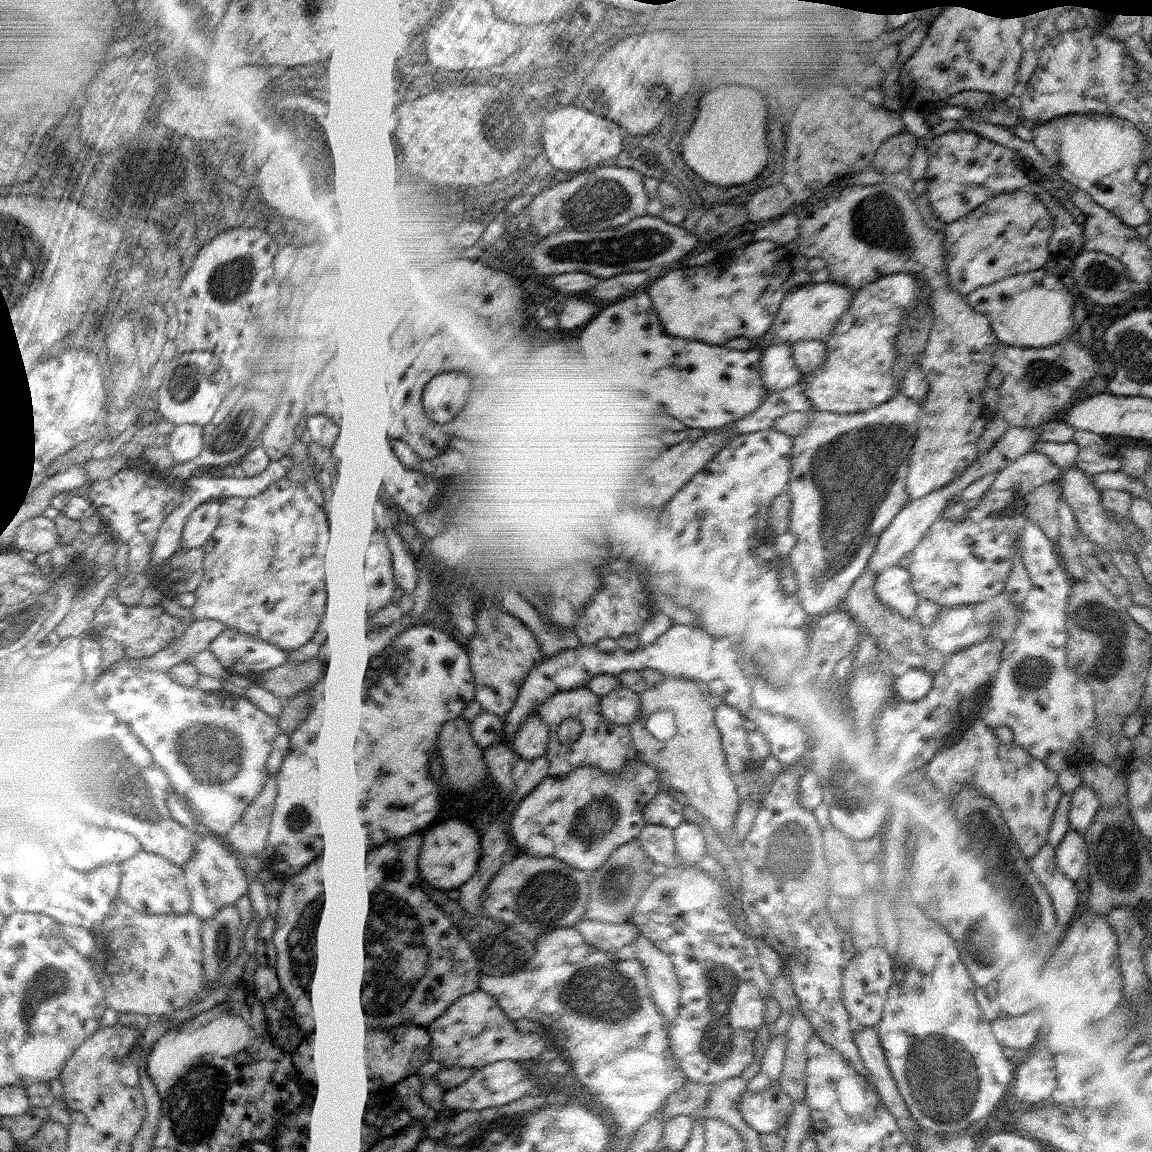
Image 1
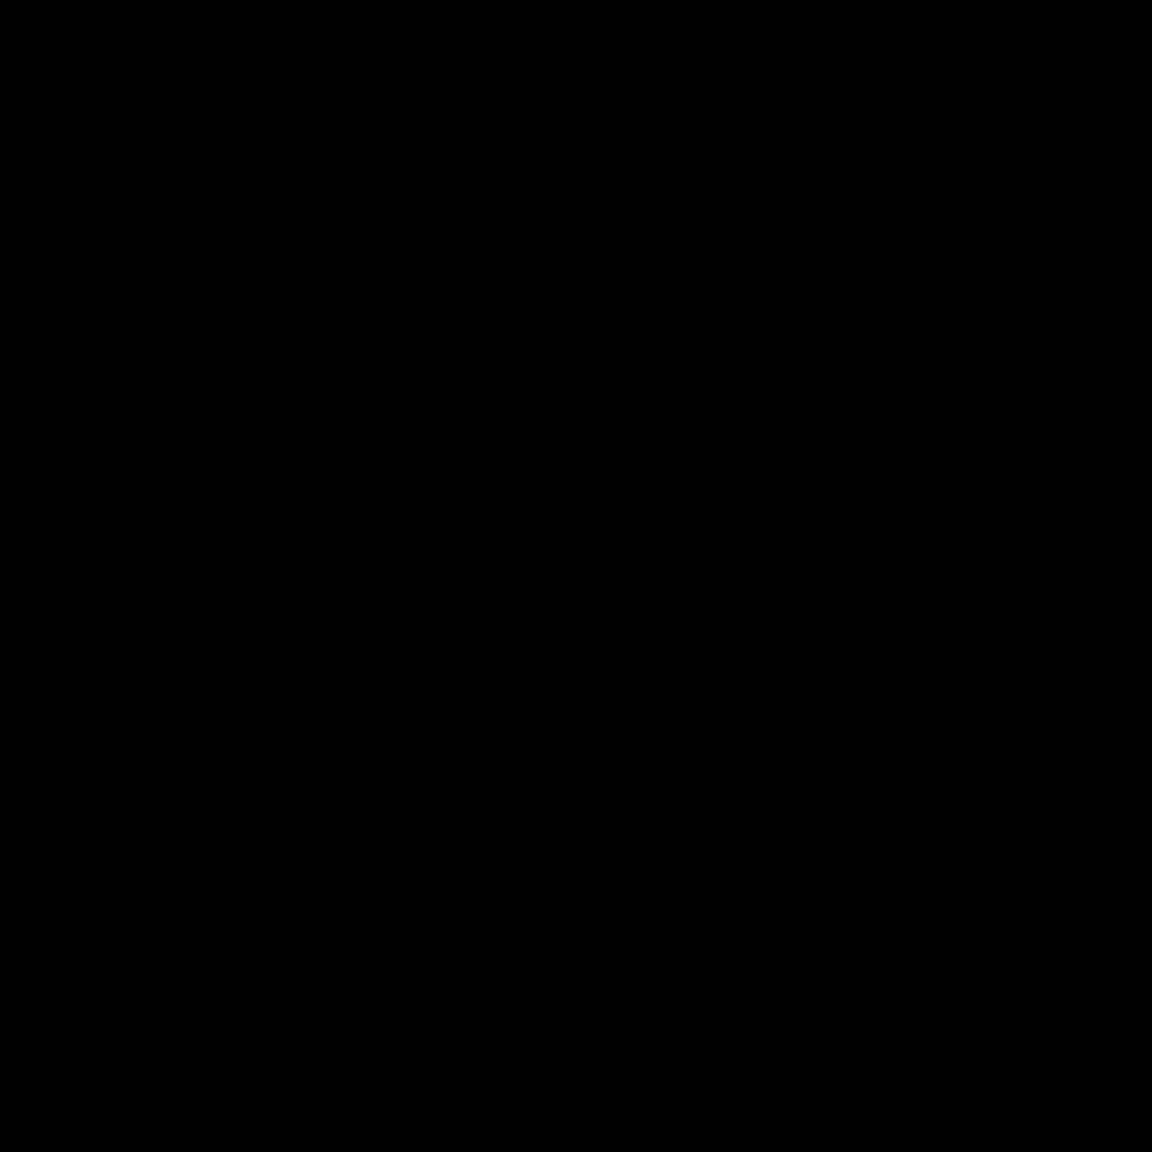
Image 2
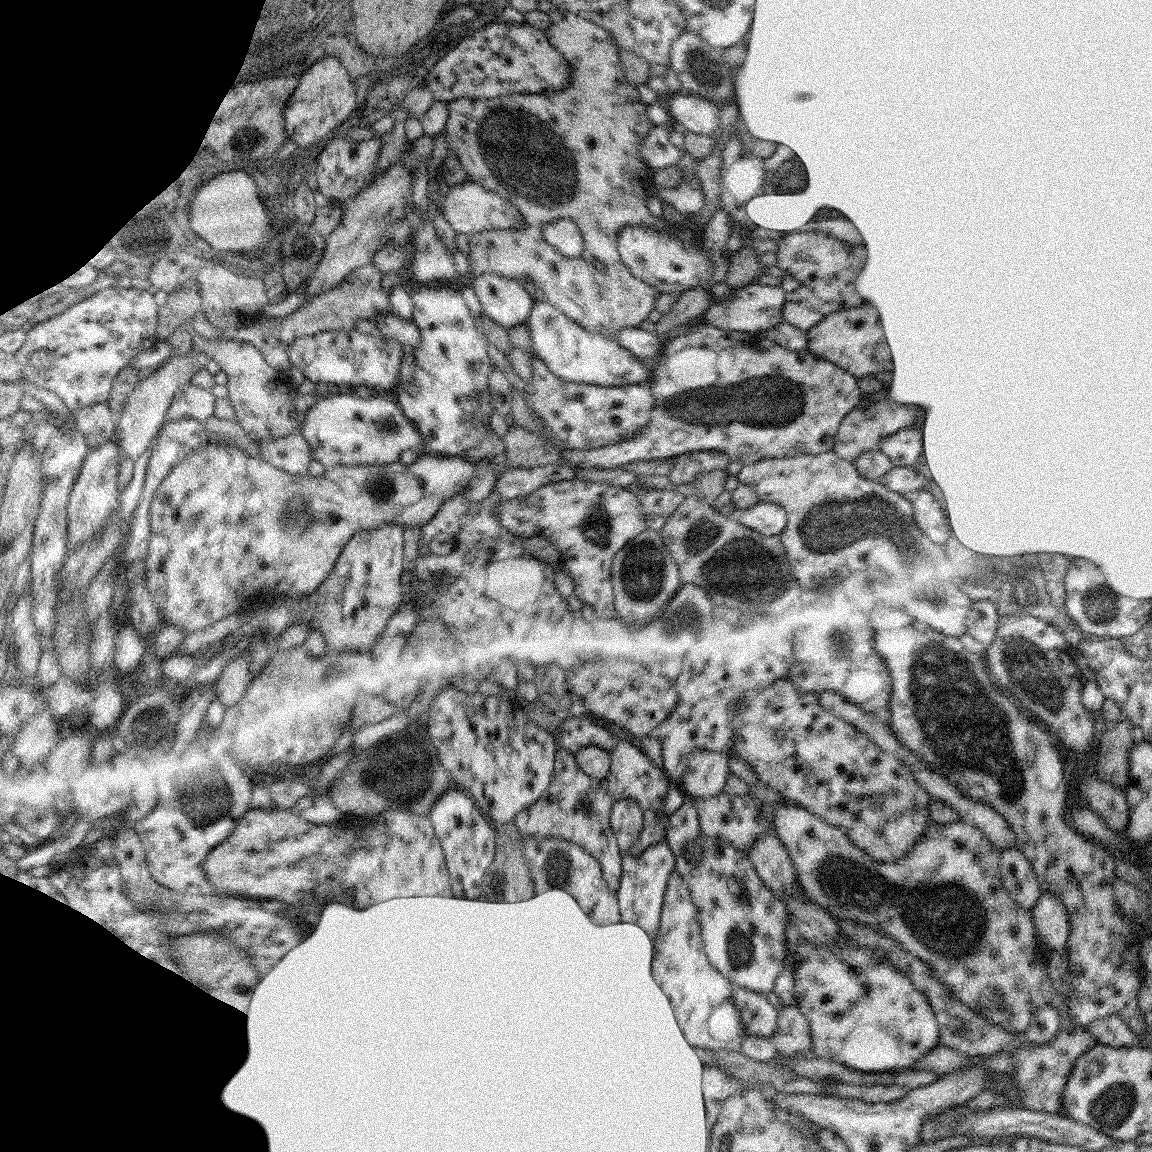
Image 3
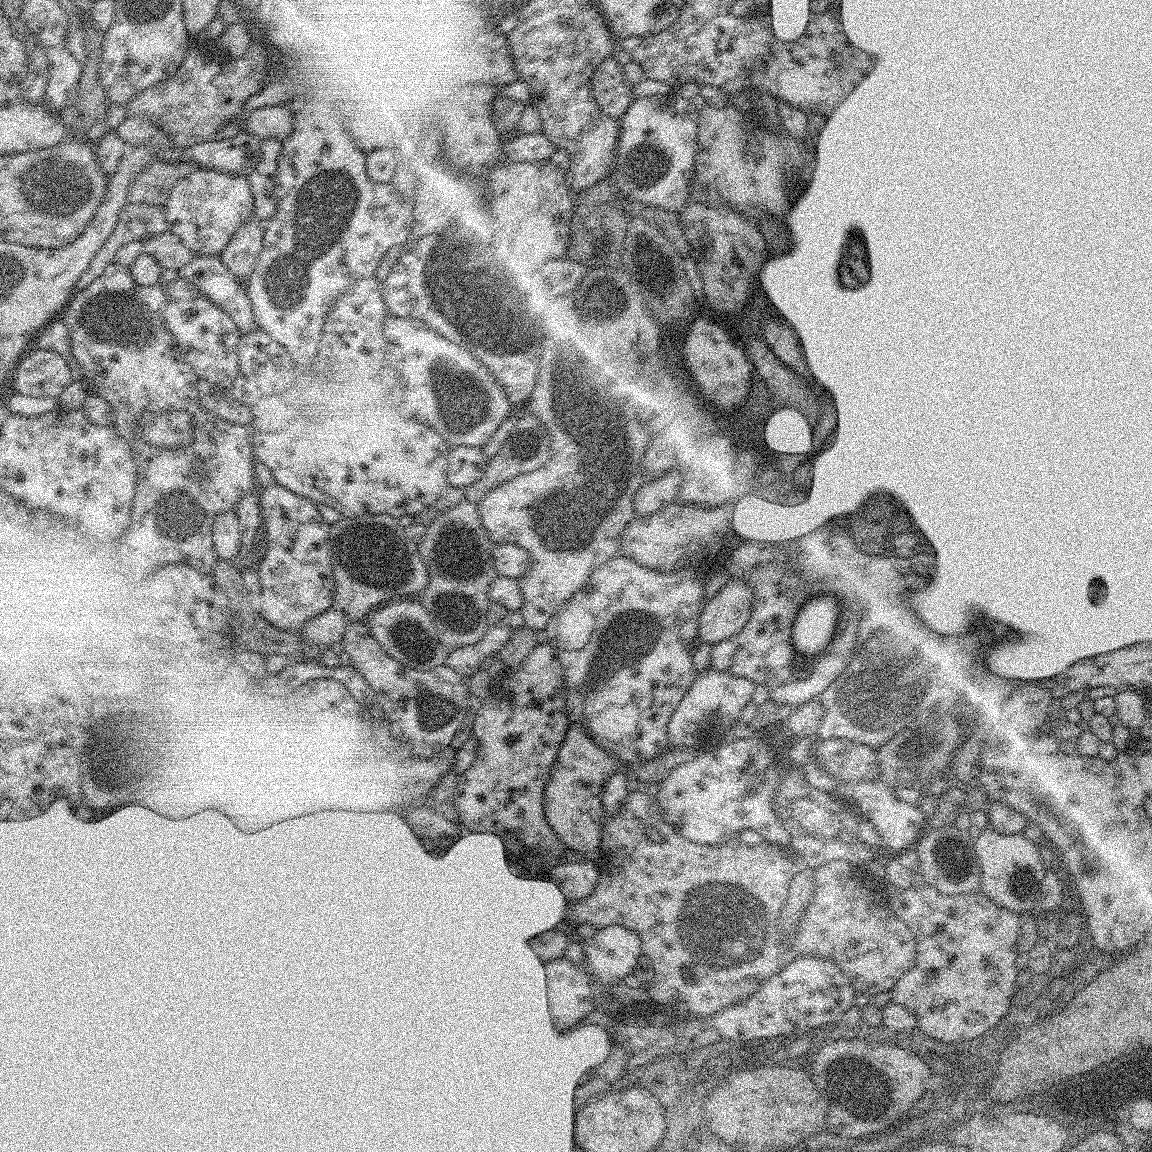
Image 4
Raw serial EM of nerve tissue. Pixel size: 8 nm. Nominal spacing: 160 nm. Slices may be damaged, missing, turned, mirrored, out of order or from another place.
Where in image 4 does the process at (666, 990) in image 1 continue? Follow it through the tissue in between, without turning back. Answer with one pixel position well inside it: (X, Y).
(569, 510)

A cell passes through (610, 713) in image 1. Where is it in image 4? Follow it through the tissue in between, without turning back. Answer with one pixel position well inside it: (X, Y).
(510, 561)

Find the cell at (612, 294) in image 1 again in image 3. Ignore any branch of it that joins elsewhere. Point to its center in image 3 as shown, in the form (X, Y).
(359, 296)

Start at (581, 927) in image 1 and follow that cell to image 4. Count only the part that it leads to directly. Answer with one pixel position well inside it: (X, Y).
(557, 277)

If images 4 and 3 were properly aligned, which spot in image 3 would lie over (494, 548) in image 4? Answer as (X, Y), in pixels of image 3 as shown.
(768, 548)

